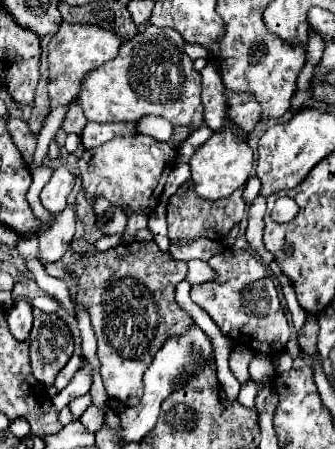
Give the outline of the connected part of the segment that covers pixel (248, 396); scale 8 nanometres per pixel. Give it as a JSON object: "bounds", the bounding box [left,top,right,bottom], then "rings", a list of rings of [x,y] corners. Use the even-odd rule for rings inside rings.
{"bounds":[239,380,261,408],"rings":[[[251,380],[247,384],[241,386],[241,392],[239,392],[239,402],[247,408],[255,408],[255,396],[257,396],[257,386],[261,386],[261,382],[257,380]]]}

